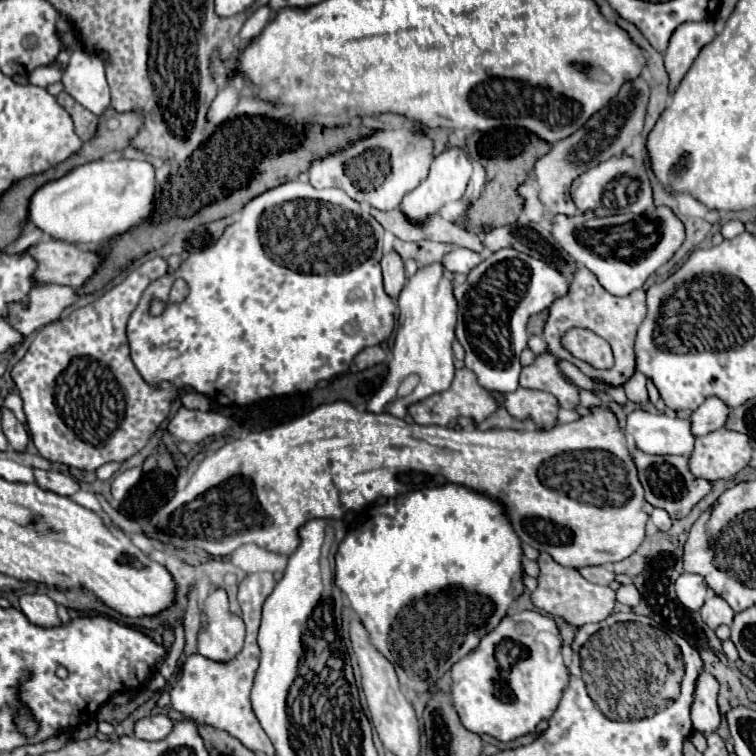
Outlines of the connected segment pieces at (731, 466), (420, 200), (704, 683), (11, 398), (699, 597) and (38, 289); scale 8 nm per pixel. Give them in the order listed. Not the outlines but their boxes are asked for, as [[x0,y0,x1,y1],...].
[[688,428,752,482],[402,146,472,222],[692,672,722,734],[4,392,26,424],[676,572,708,610],[6,286,78,336]]

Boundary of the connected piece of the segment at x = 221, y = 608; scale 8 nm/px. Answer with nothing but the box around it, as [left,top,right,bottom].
[198,588,244,662]

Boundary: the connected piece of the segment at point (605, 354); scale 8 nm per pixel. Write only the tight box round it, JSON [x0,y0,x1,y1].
[564,330,614,368]

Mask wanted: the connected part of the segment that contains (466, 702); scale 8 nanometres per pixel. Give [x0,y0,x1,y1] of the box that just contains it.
[452,610,568,742]

